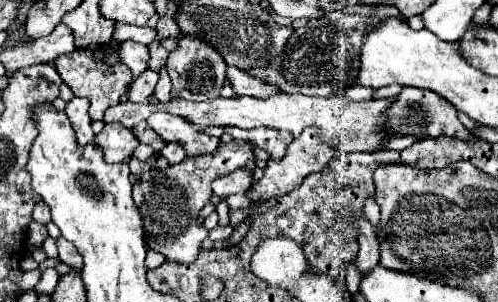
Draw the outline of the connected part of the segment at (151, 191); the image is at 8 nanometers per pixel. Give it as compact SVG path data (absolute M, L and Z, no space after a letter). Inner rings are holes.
M243 141L221 143L213 155L203 155L197 159L183 159L179 165L167 165L167 169L153 167L145 171L139 179L143 191L143 203L139 205L139 213L143 219L143 231L147 239L147 249L163 253L167 261L177 263L193 263L199 255L201 241L209 235L209 231L197 223L201 209L209 203L213 191L211 183L225 173L231 173L237 167L245 167L249 159L255 159L253 147ZM175 179L177 179L177 201L175 201Z

